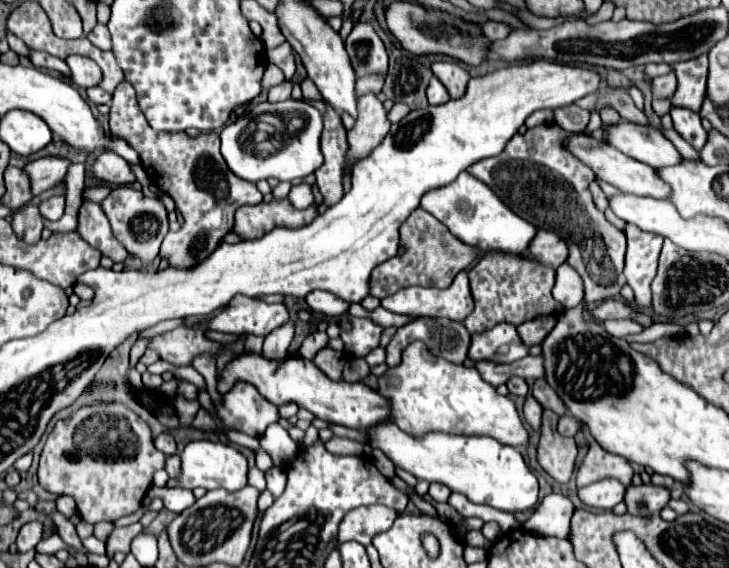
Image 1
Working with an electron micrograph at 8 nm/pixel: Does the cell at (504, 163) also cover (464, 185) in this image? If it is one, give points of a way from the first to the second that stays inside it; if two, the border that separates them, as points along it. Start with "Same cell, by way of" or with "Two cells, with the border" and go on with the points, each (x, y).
Two cells, with the border (466, 170), (470, 175), (488, 185), (514, 213), (526, 218), (526, 221), (532, 222), (539, 228)

